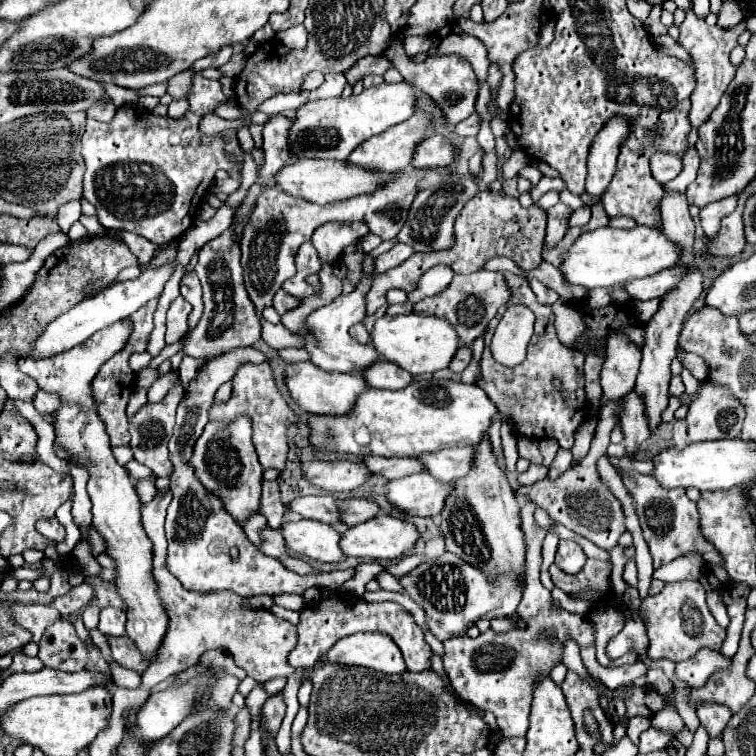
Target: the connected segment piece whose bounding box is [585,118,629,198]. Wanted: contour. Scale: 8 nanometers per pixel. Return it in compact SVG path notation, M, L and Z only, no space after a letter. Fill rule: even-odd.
M613 118L601 128L601 134L597 134L597 138L593 140L593 146L589 150L585 182L585 190L591 196L601 198L605 188L609 186L615 174L617 154L625 138L629 138L629 118Z

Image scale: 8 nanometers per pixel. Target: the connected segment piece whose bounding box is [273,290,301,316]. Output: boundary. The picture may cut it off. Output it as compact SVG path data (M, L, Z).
M279 290L279 292L275 294L275 298L273 298L273 308L277 310L279 316L283 316L285 312L297 308L299 304L301 304L301 302L299 302L297 298L293 298L291 294L287 294L287 292L283 292L283 290Z

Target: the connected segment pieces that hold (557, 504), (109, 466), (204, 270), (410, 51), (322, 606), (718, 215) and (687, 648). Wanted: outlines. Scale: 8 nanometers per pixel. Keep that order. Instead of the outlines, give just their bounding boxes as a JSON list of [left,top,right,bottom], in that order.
[[517,402,627,550],[18,320,169,662],[149,228,261,368],[402,36,433,56],[289,600,431,672],[699,196,737,238],[641,580,725,662]]

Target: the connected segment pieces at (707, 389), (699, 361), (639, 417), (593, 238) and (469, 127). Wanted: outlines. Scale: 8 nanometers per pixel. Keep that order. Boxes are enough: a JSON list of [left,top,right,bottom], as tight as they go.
[[687,382,743,442],[677,350,707,380],[621,392,651,456],[561,224,681,290],[455,114,481,136]]

